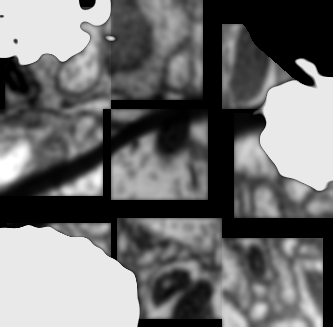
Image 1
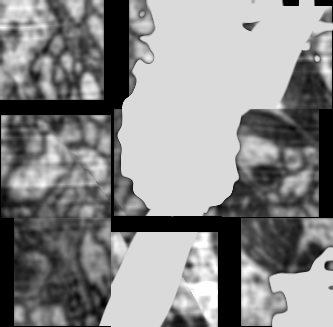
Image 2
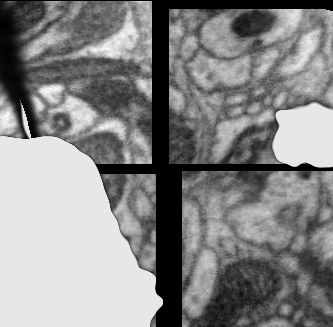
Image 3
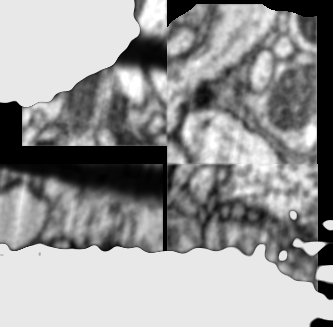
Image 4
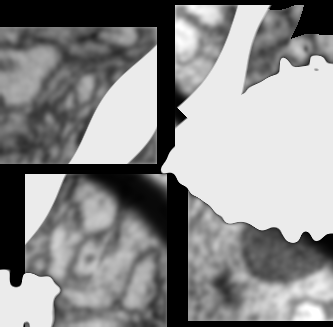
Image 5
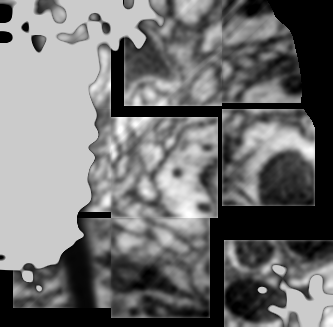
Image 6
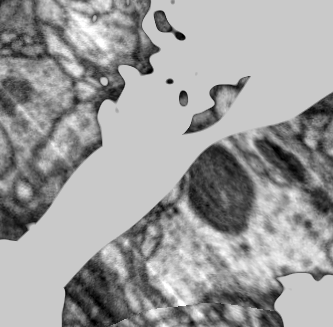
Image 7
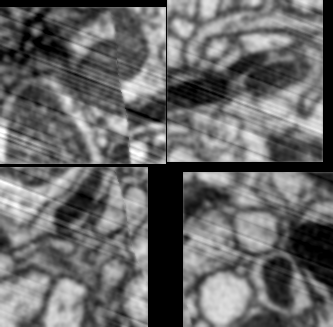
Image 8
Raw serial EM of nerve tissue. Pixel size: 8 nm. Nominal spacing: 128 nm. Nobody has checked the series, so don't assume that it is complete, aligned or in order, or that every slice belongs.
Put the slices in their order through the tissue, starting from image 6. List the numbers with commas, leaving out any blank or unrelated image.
6, 8, 5, 4, 1, 7, 3, 2

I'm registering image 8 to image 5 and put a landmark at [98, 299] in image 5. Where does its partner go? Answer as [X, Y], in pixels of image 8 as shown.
[273, 187]

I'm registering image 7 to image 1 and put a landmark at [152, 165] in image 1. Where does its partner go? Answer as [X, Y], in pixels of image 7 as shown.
[218, 227]

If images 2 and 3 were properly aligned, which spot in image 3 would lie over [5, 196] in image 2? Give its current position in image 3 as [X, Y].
[287, 264]

